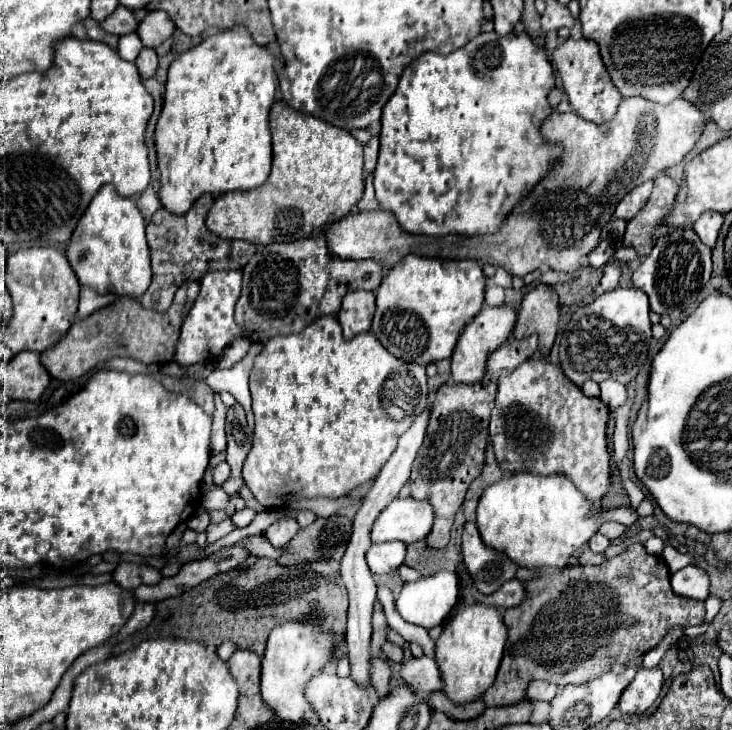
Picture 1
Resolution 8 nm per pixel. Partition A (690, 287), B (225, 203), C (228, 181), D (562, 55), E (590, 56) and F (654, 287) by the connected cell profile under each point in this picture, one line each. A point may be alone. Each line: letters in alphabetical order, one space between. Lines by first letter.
A F
B
C
D E

